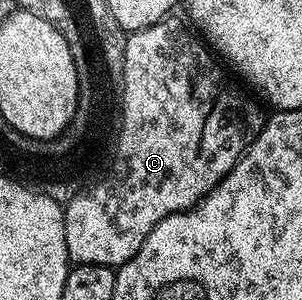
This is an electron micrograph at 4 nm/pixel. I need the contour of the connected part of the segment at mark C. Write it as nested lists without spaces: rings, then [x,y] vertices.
[[[162,20],[142,30],[132,31],[128,35],[126,40],[126,86],[128,86],[128,93],[125,94],[125,131],[122,134],[120,158],[117,159],[116,166],[111,170],[113,179],[110,182],[94,181],[88,188],[81,190],[72,199],[66,201],[63,206],[67,252],[74,263],[83,266],[111,266],[116,268],[122,266],[127,260],[131,260],[131,256],[135,256],[135,252],[139,252],[139,248],[143,248],[143,240],[147,240],[151,228],[155,228],[155,224],[159,224],[159,220],[189,210],[224,180],[227,172],[231,172],[231,168],[235,168],[237,161],[245,155],[246,148],[253,143],[255,136],[262,128],[263,113],[261,114],[260,108],[256,106],[258,103],[248,93],[245,93],[246,95],[236,94],[229,87],[229,82],[225,79],[224,72],[221,71],[222,63],[215,57],[214,51],[188,25],[185,25],[186,27],[180,26],[179,23],[173,21]]]

